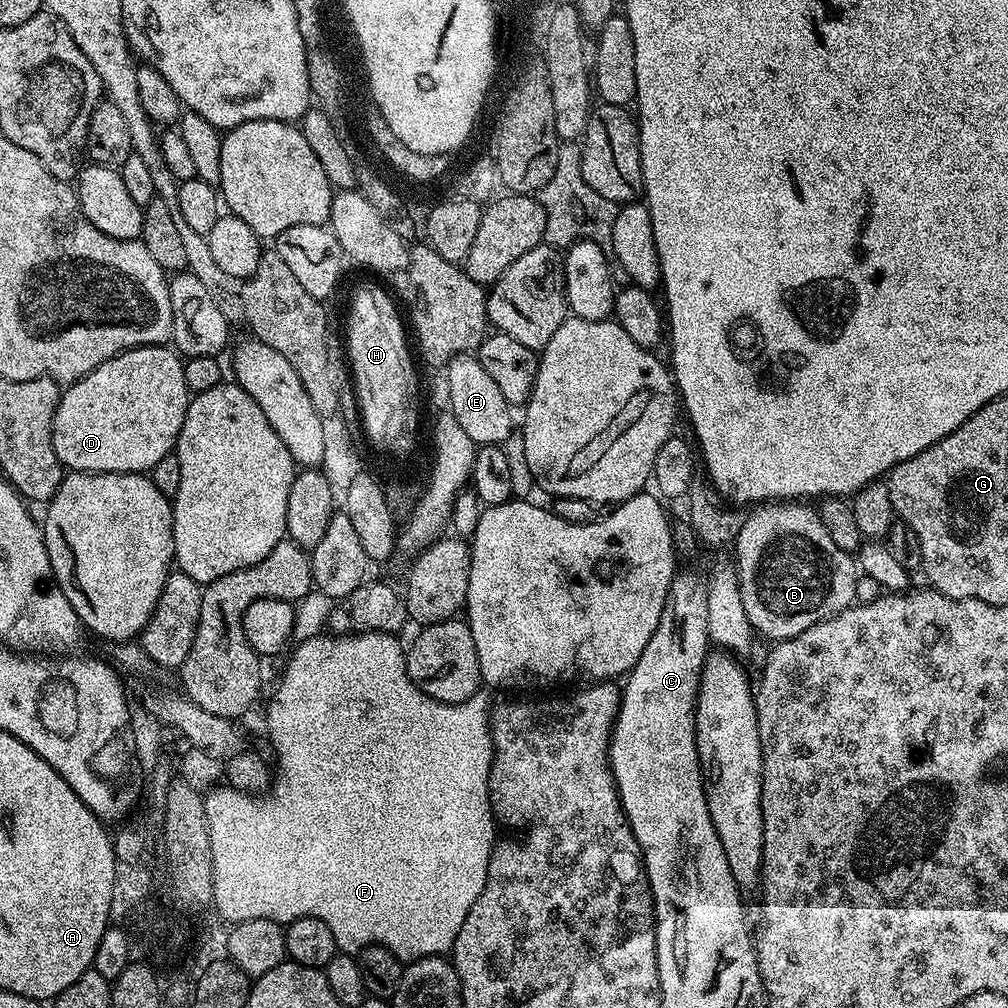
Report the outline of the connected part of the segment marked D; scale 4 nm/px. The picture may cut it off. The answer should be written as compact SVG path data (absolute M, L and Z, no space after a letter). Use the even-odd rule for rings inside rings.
M147 344L144 348L126 348L63 389L52 423L54 450L65 469L73 472L147 473L175 449L189 399L184 360L171 347Z

